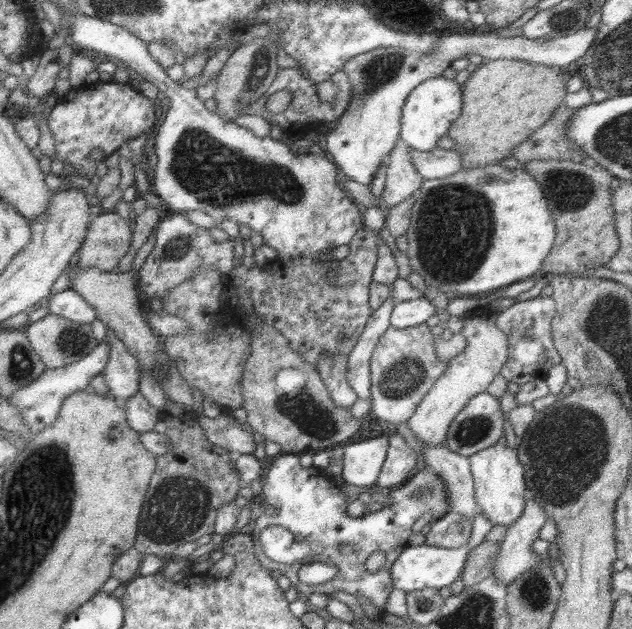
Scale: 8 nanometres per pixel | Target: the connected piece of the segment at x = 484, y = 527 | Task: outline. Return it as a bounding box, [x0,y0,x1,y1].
[390,508,493,593]

